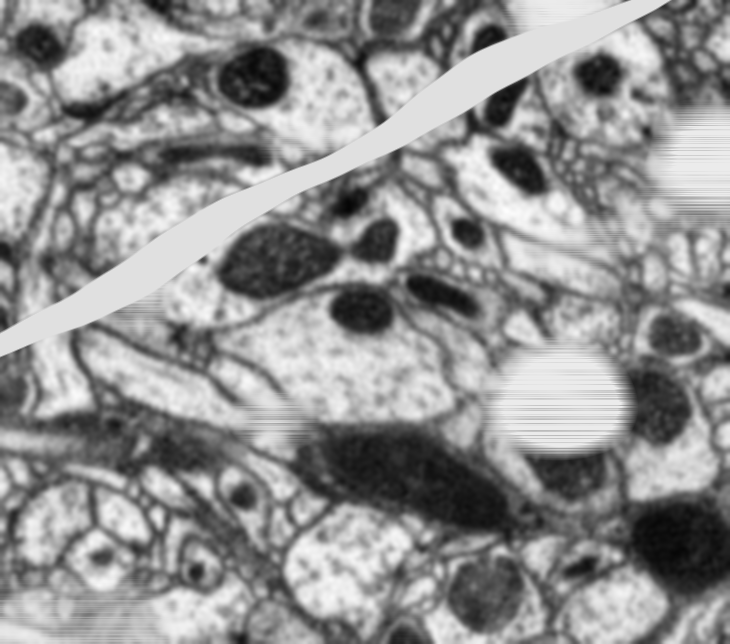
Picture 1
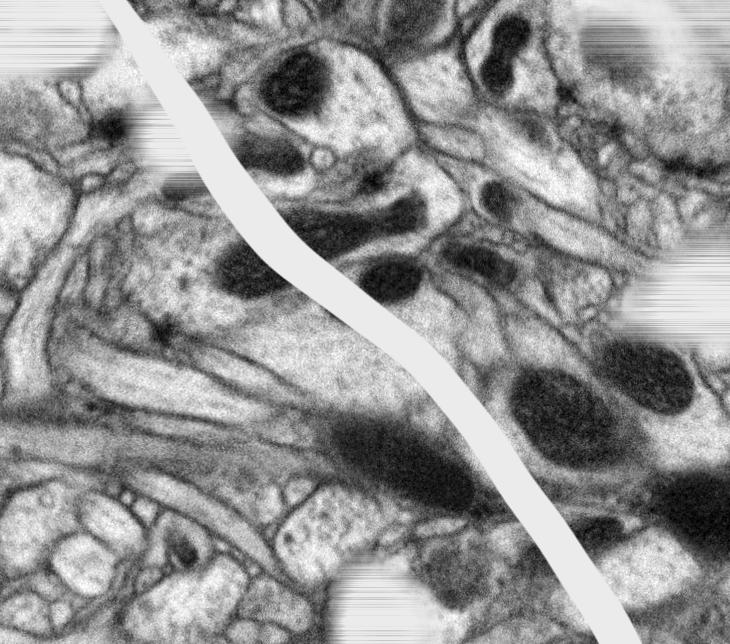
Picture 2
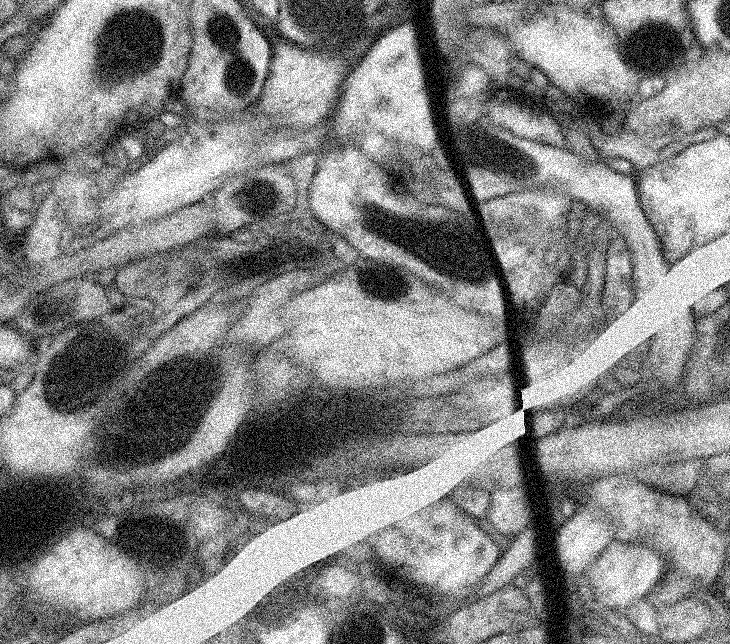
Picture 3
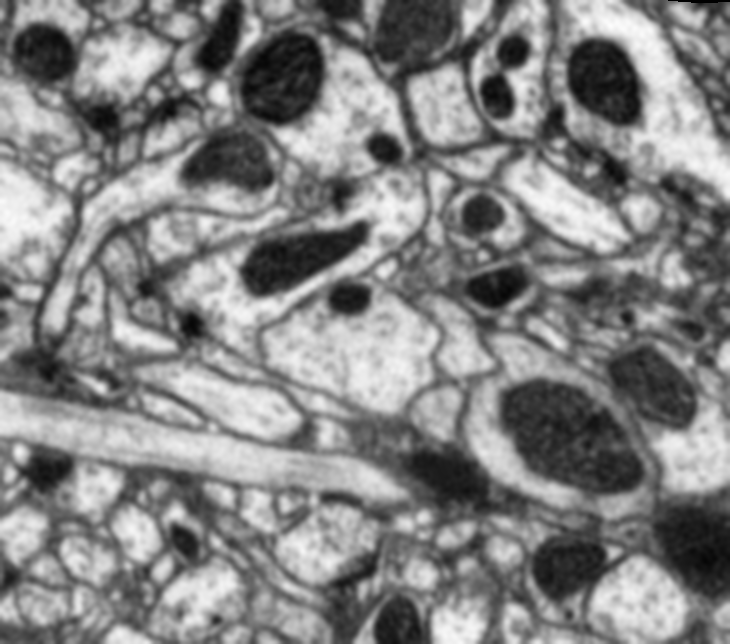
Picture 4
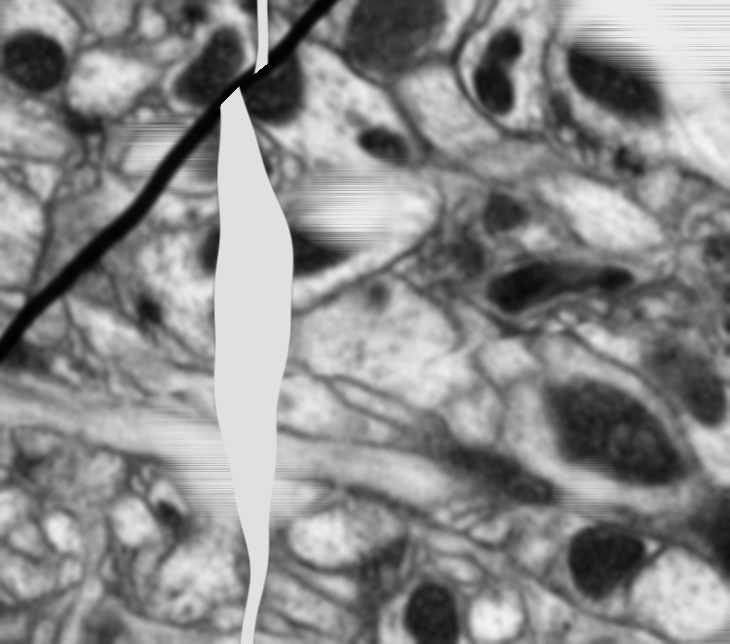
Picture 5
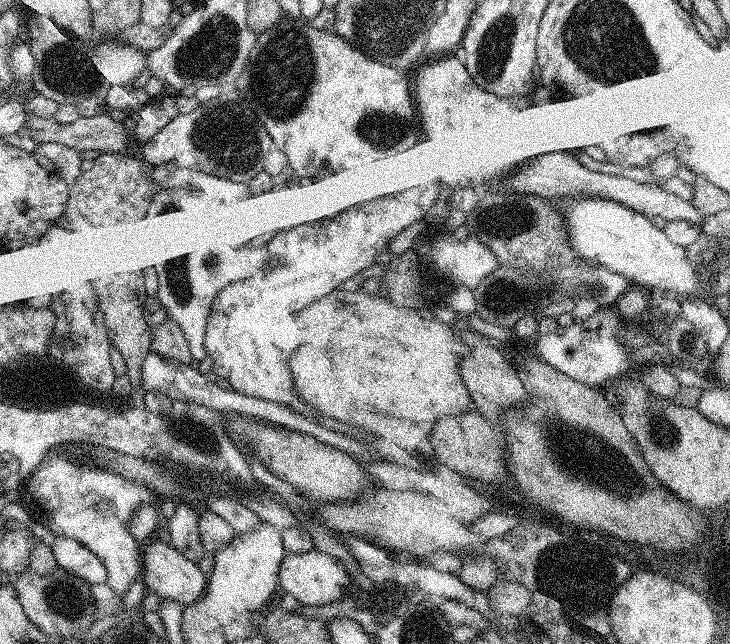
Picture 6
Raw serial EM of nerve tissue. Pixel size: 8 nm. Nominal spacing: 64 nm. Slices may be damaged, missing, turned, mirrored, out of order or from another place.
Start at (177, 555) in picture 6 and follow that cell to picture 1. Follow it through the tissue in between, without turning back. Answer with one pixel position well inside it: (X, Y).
(126, 519)

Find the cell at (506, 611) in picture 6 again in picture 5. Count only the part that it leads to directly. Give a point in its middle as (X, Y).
(535, 554)

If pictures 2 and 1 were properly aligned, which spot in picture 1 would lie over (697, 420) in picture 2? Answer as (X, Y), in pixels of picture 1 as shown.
(687, 450)

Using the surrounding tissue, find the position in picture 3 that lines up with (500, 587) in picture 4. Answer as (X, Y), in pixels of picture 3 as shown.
(220, 563)

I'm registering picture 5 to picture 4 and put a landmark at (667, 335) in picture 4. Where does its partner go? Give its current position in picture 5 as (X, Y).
(700, 325)

